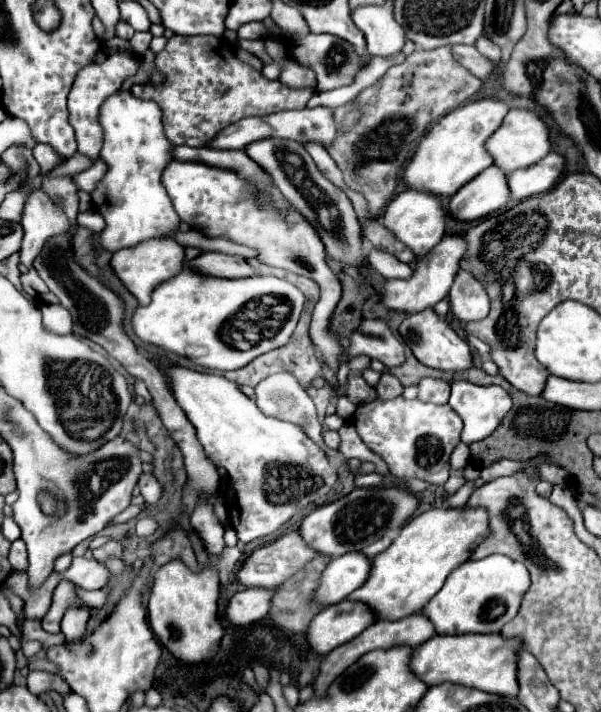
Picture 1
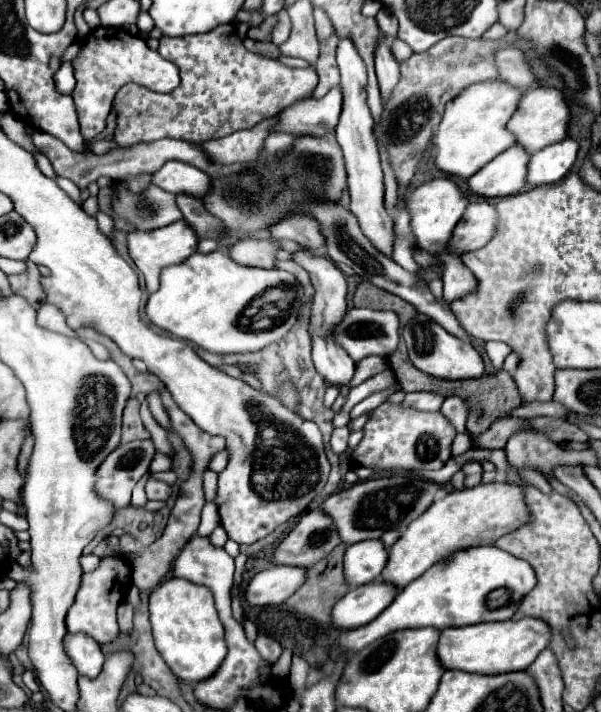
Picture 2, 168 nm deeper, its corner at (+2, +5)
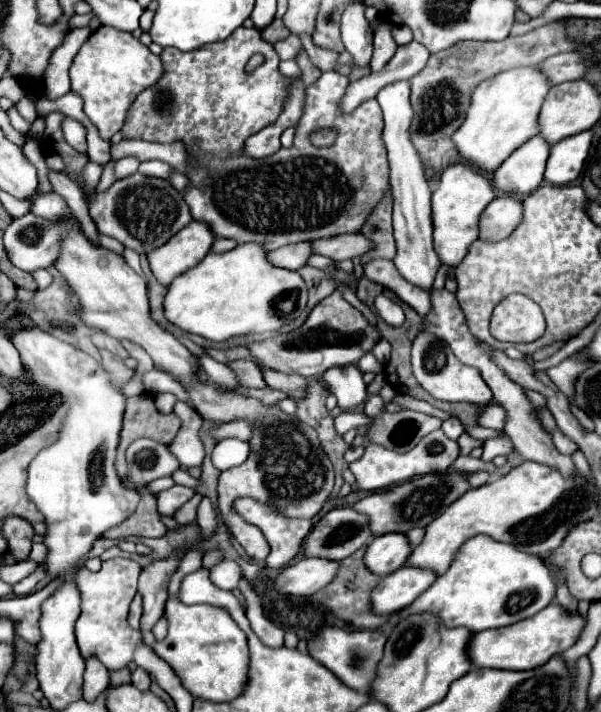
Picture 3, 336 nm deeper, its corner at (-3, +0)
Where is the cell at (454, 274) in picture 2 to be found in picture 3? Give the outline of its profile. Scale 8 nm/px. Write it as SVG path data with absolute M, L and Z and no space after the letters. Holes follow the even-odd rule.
M453 163L443 173L431 197L433 205L433 225L435 225L435 247L441 263L457 267L467 255L469 245L479 237L479 215L497 197L495 187L489 177L481 175L467 163Z

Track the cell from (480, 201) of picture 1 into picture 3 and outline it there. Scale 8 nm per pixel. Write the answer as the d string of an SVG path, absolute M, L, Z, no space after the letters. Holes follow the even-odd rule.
M537 135L521 145L503 165L495 171L493 183L499 191L529 195L533 193L541 181L545 171L545 161L549 157L549 143Z

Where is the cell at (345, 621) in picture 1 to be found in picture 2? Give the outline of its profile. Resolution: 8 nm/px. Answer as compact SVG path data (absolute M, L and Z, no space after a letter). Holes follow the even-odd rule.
M370 582L350 588L348 594L342 596L332 608L332 626L338 630L354 630L372 622L390 604L396 592L396 588L384 582Z

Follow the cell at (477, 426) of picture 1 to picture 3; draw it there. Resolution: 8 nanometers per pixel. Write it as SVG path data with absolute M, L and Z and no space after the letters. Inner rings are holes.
M447 419L447 421L441 425L441 429L443 429L443 433L445 433L449 439L455 439L455 441L457 441L459 435L465 431L459 419Z

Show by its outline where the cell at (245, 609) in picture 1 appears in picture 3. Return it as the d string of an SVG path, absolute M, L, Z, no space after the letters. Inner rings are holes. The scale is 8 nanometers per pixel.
M299 559L285 567L275 581L275 589L287 595L313 595L329 585L339 571L339 561L329 559Z

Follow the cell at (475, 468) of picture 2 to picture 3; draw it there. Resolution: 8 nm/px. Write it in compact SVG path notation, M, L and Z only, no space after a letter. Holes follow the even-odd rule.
M503 433L501 437L493 437L493 439L483 441L483 455L481 455L481 459L485 463L489 463L497 455L509 455L509 453L513 453L513 449L515 447L513 447L511 439Z

